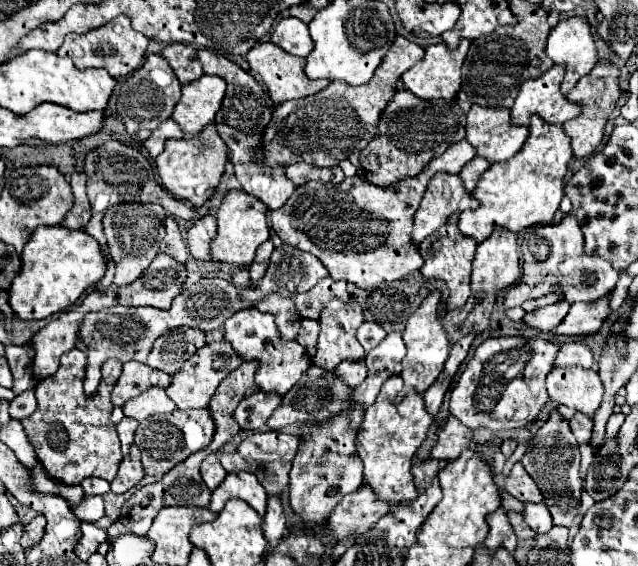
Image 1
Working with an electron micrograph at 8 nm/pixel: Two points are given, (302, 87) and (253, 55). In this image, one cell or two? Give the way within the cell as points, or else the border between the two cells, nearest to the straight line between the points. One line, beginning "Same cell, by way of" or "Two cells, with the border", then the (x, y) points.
Same cell, by way of (279, 58)

